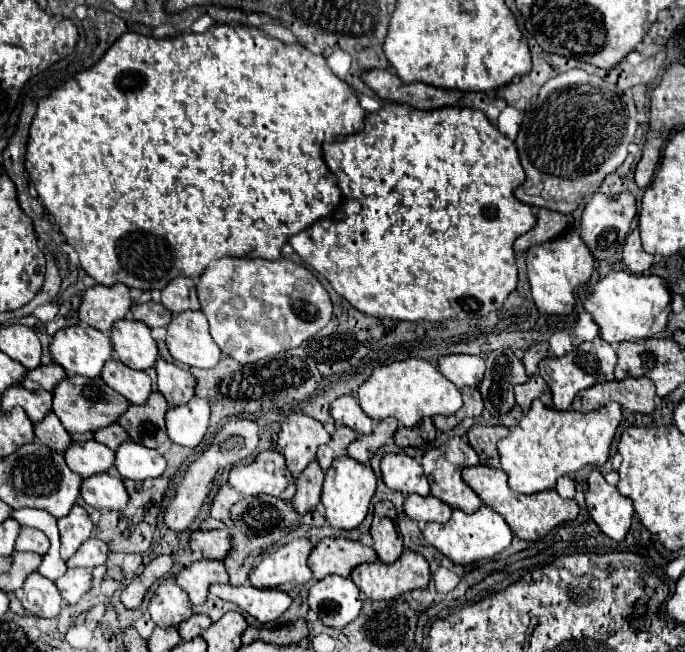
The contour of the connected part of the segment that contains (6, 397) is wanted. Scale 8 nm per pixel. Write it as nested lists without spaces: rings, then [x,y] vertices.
[[[22,385],[8,389],[2,393],[2,409],[10,413],[16,405],[20,405],[32,423],[40,423],[52,411],[52,393],[48,391],[28,391]]]

